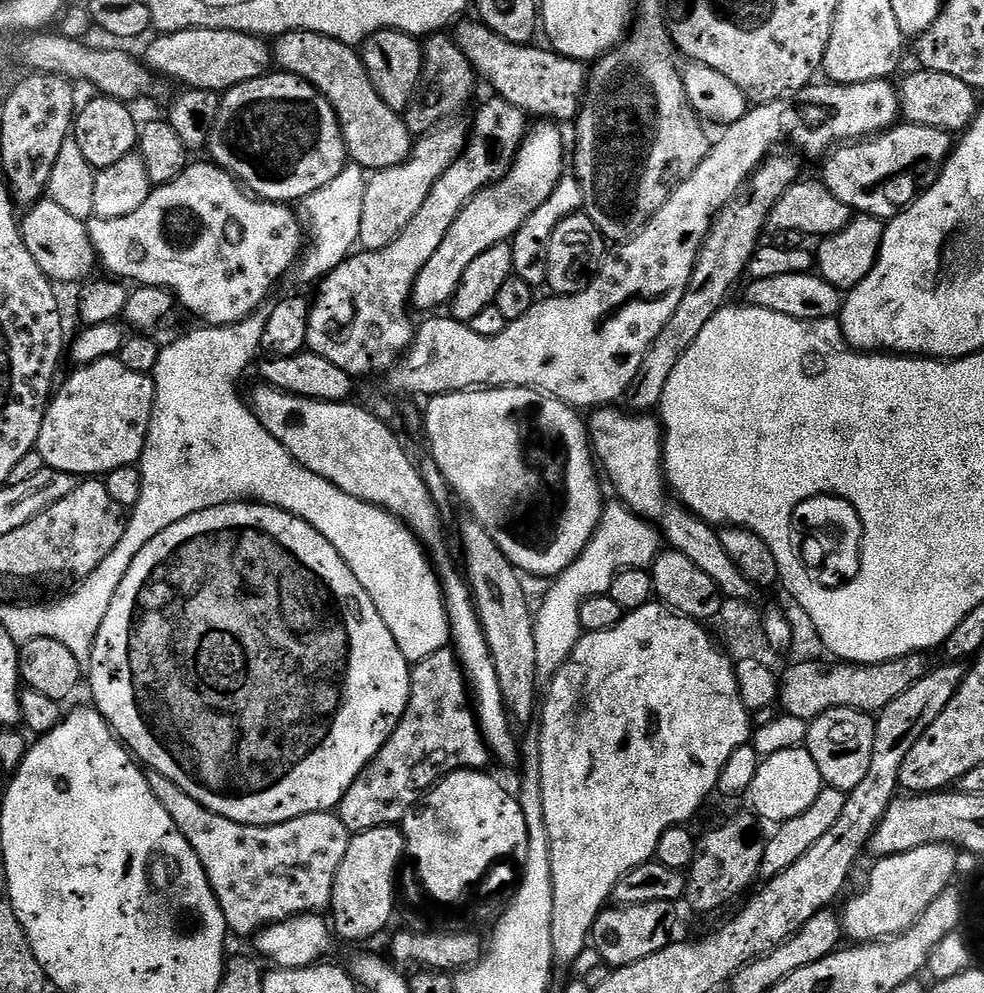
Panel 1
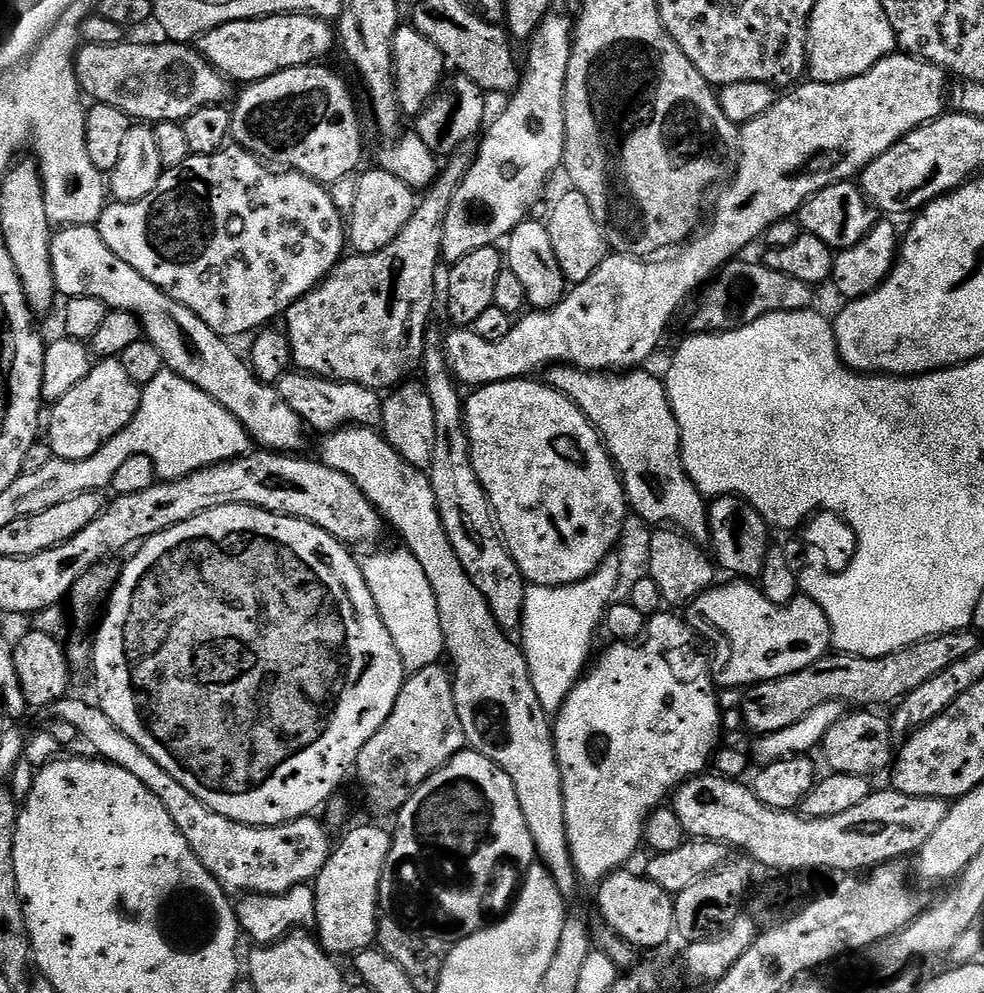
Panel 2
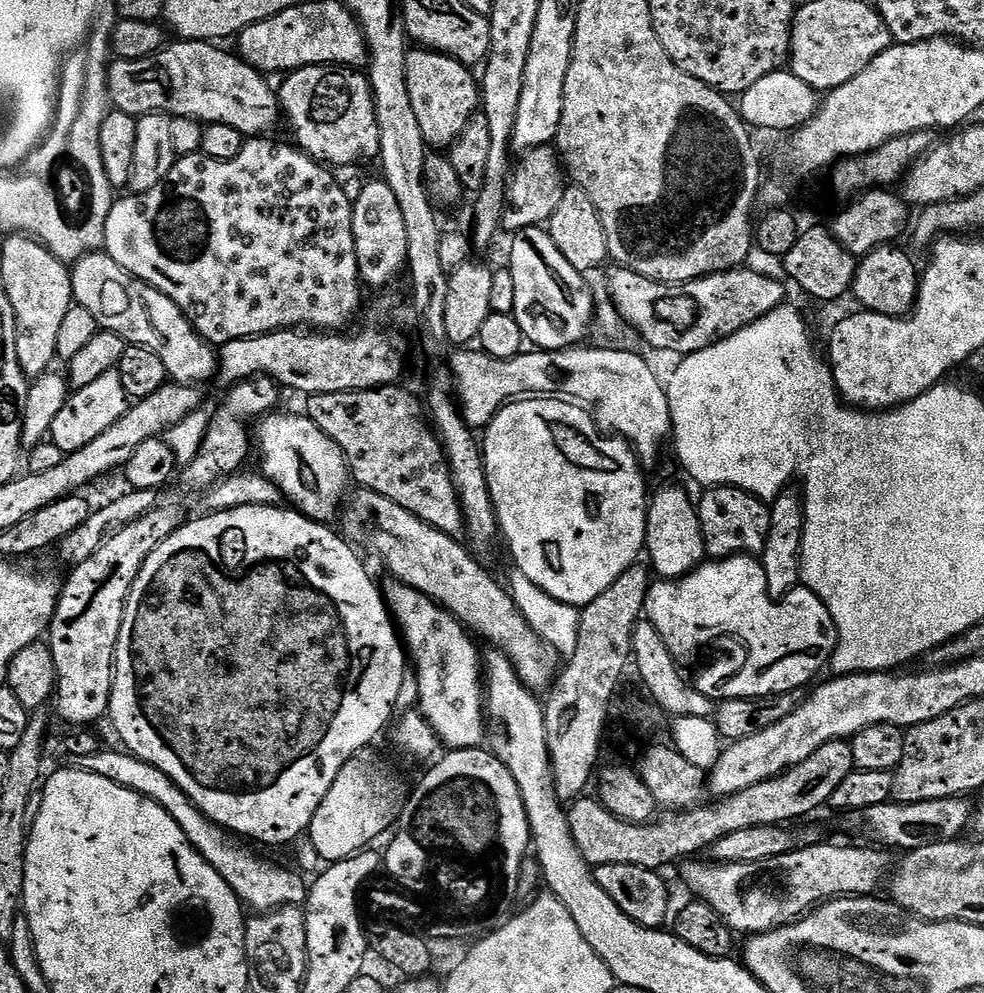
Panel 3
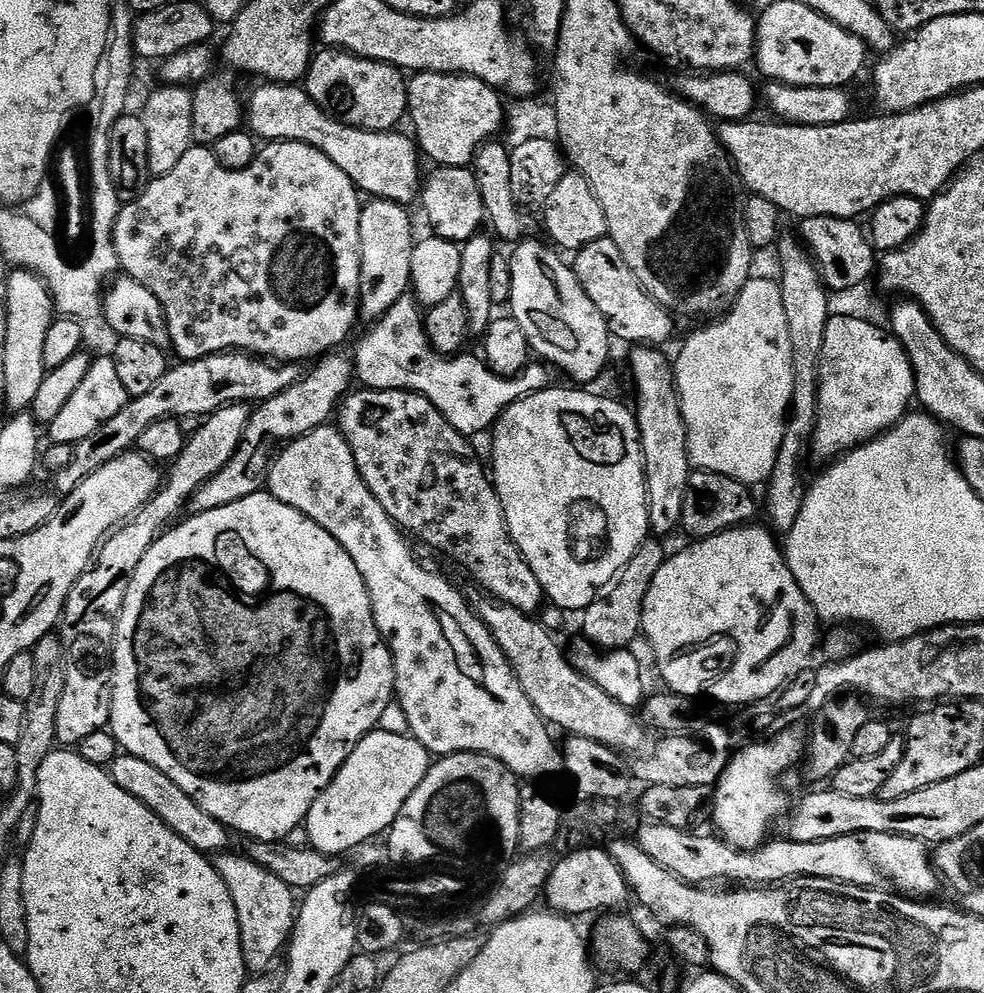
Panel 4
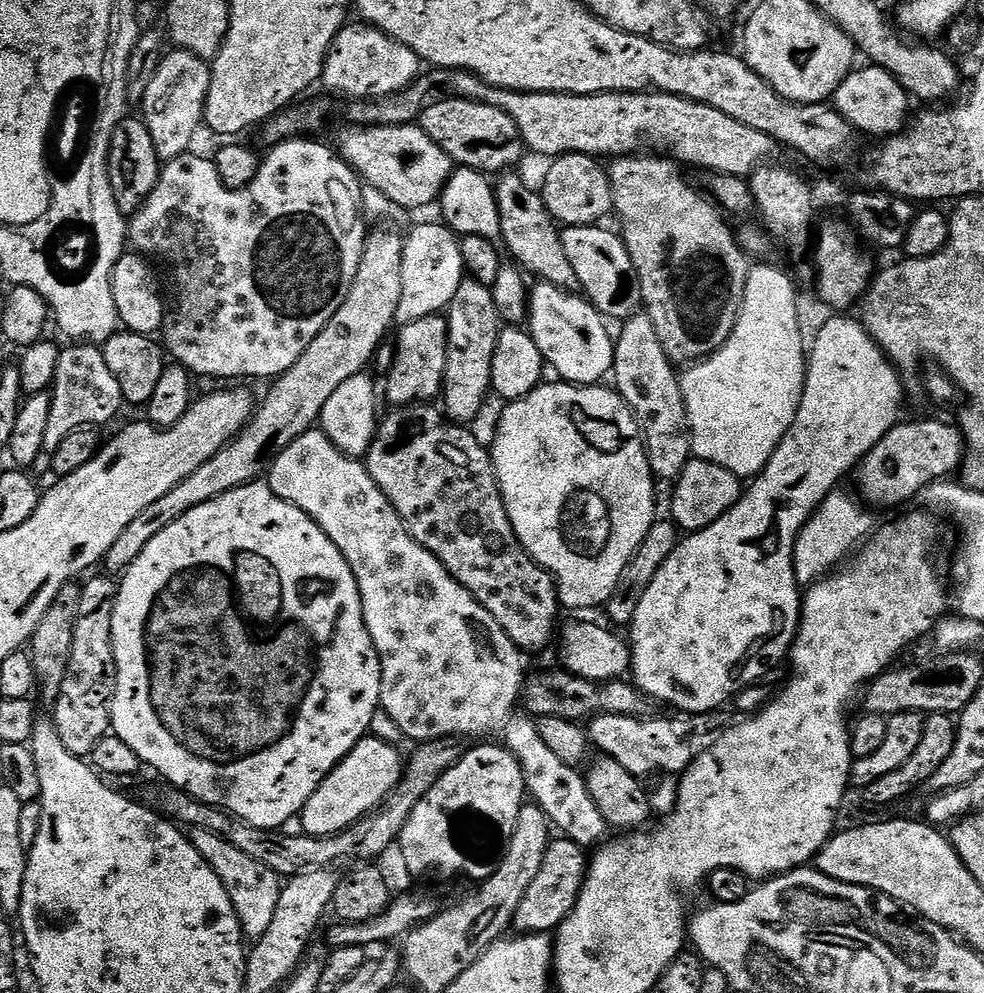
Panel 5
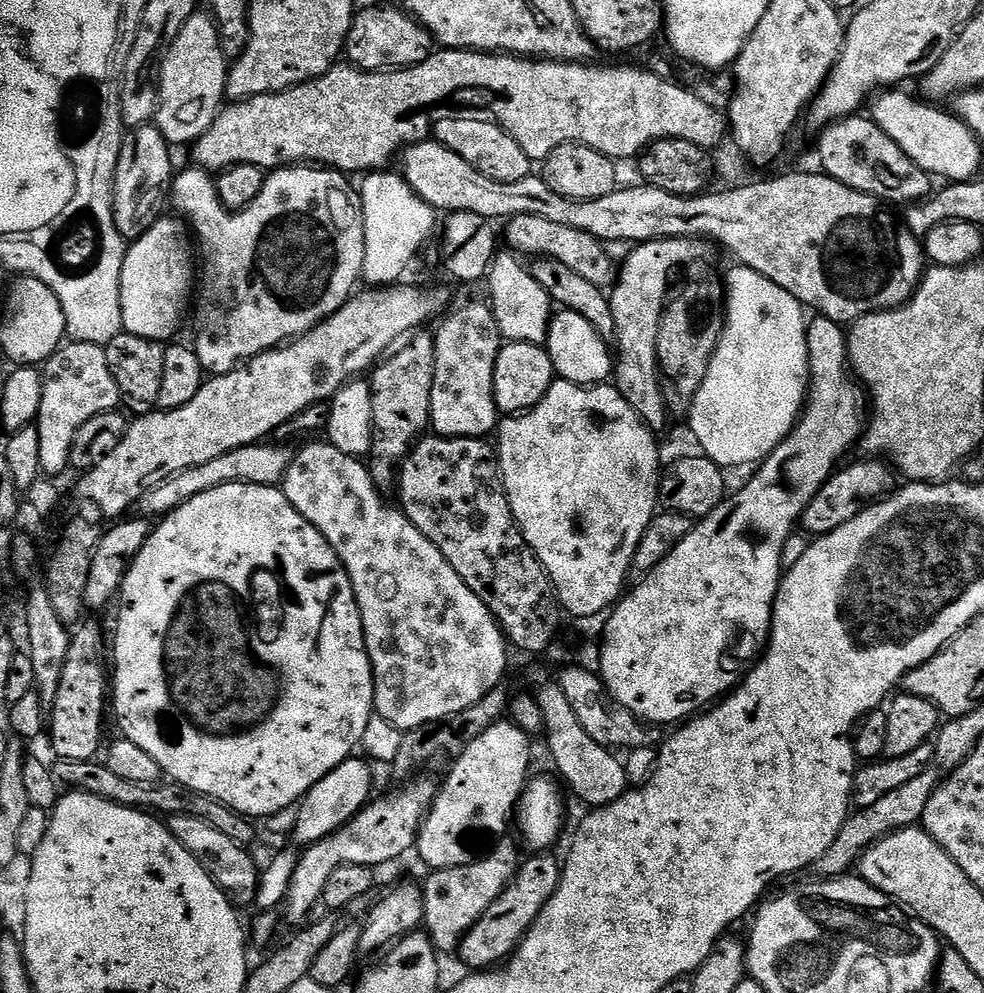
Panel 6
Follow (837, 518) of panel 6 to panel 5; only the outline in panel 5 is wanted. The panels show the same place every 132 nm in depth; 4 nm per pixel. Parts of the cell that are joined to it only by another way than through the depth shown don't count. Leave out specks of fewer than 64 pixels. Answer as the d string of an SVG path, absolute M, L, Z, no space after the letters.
M906 420L897 422L854 469L855 495L869 509L896 508L933 484L947 481L948 475L959 473L964 463L964 438L953 425L951 428L940 420Z

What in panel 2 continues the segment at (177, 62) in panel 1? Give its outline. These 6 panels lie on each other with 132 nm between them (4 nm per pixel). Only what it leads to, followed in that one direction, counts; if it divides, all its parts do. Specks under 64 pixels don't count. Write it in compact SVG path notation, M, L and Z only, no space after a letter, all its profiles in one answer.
M289 12L287 16L259 16L211 28L199 38L198 51L229 81L247 86L282 70L306 68L327 61L324 59L337 44L337 29L329 21L320 16L306 16L303 12Z

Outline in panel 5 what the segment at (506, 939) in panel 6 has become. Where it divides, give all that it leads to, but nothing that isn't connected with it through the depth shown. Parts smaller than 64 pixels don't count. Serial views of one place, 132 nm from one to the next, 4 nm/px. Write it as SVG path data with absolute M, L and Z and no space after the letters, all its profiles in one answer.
M553 839L546 850L546 858L542 858L538 875L535 876L534 882L530 882L522 902L518 902L518 910L512 919L515 931L530 936L555 933L560 923L574 910L576 899L584 885L588 861L585 849L573 840Z

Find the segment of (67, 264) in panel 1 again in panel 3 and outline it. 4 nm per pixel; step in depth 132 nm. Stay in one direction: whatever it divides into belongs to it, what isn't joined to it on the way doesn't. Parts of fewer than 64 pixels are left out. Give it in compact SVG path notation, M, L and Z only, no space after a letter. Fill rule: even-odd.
M93 250L84 253L79 260L71 265L72 273L72 299L82 305L90 314L94 314L94 322L106 332L113 332L124 339L125 345L145 348L158 358L162 358L162 366L166 366L169 377L178 384L199 385L203 376L213 375L218 364L218 356L213 345L203 340L196 327L184 317L182 310L166 294L162 294L154 286L150 286L145 280L140 280L134 274L130 274L114 258L108 256L107 251ZM268 414L259 421L260 429L255 429L254 436L260 439L260 460L264 475L276 483L280 488L281 497L289 505L295 506L311 520L332 522L337 519L342 507L342 501L350 488L350 473L348 459L344 457L344 451L321 430L318 425L306 414L300 416L276 416Z

